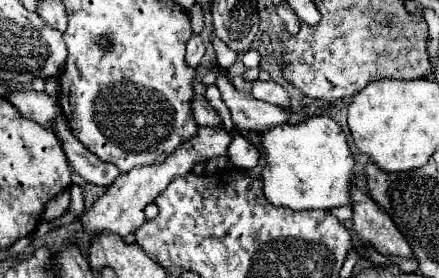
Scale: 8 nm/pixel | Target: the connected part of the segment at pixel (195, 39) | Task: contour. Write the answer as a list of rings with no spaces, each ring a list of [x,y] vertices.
[[[193,33],[193,35],[189,37],[189,41],[187,41],[187,55],[185,55],[185,59],[187,59],[187,63],[189,63],[191,67],[197,67],[197,65],[201,63],[203,55],[205,55],[203,39],[201,39],[201,35]]]

